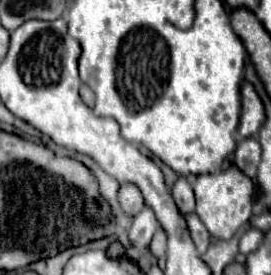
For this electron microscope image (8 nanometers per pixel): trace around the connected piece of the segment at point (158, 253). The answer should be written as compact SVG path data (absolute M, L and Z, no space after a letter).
M157 229L157 233L153 235L153 241L151 241L149 249L151 249L151 255L153 255L153 257L157 257L157 259L165 257L165 249L167 249L167 237L165 237L165 233L163 233L161 229Z

